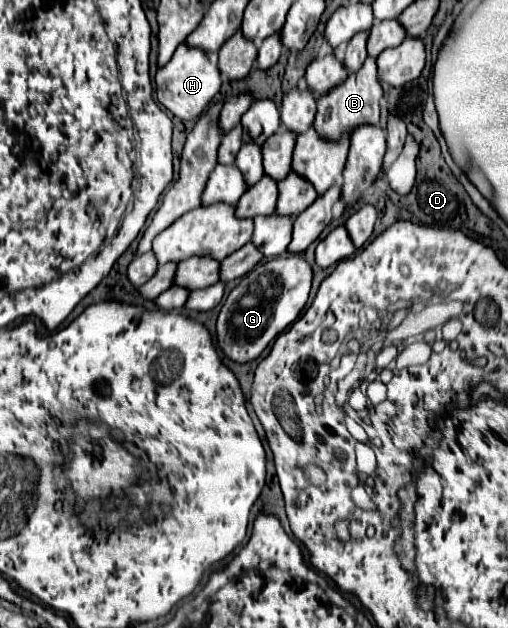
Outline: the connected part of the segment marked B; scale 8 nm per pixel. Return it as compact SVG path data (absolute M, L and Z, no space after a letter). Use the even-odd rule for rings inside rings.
M367 58L365 66L361 66L357 74L349 74L349 78L337 90L333 90L333 94L317 100L317 116L313 126L323 140L335 142L343 134L351 134L357 126L379 124L379 100L383 96L383 90L375 66L375 58Z

